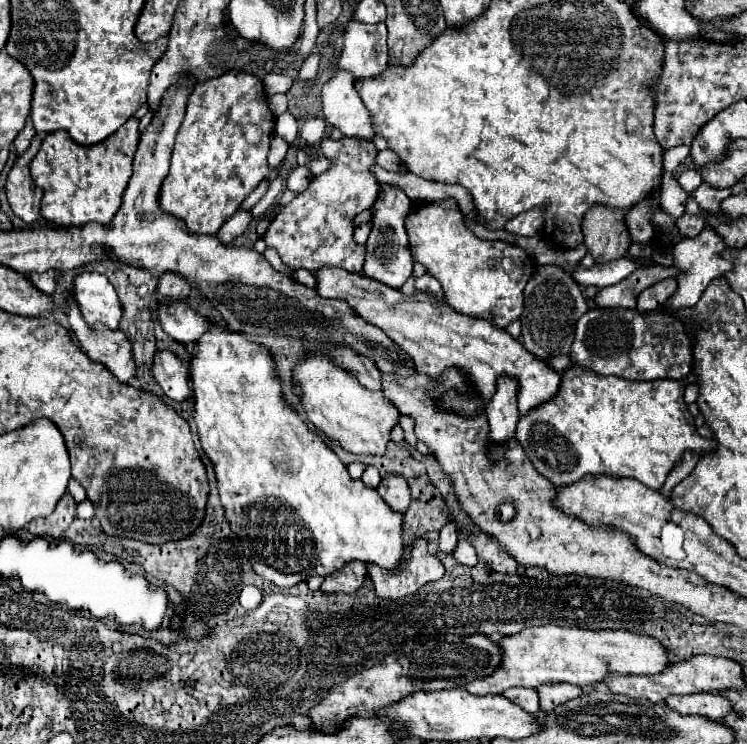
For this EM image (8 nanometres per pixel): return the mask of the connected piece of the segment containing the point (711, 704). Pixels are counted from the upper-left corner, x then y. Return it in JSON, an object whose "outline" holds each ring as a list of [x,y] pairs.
{"outline":[[[691,693],[671,695],[665,703],[681,715],[703,715],[715,723],[723,721],[731,713],[731,701],[719,693]]]}

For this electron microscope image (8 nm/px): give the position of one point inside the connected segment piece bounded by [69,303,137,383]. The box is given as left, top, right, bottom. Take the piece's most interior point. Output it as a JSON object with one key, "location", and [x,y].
{"location":[112,348]}

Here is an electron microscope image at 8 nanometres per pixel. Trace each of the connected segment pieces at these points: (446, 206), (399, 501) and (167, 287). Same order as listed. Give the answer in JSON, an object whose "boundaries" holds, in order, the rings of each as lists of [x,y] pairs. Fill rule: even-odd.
{"boundaries":[[[[455,199],[431,201],[415,207],[405,219],[409,249],[415,261],[427,267],[427,273],[439,279],[447,303],[463,315],[479,317],[493,313],[493,325],[505,329],[519,319],[523,311],[523,287],[529,281],[535,261],[525,249],[507,241],[481,241],[463,223]]],[[[385,473],[379,487],[377,487],[377,493],[383,497],[383,501],[393,511],[399,511],[399,513],[405,513],[405,509],[409,505],[409,499],[411,499],[407,481],[397,473]]],[[[163,273],[159,277],[159,287],[157,287],[157,293],[159,297],[187,297],[191,291],[193,291],[193,283],[185,281],[183,277],[177,277],[177,273]]]]}

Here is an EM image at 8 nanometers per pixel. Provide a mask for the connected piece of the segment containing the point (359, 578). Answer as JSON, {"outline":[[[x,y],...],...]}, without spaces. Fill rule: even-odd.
{"outline":[[[349,561],[341,573],[331,573],[325,577],[321,591],[325,593],[355,593],[365,581],[365,565],[361,561]]]}

